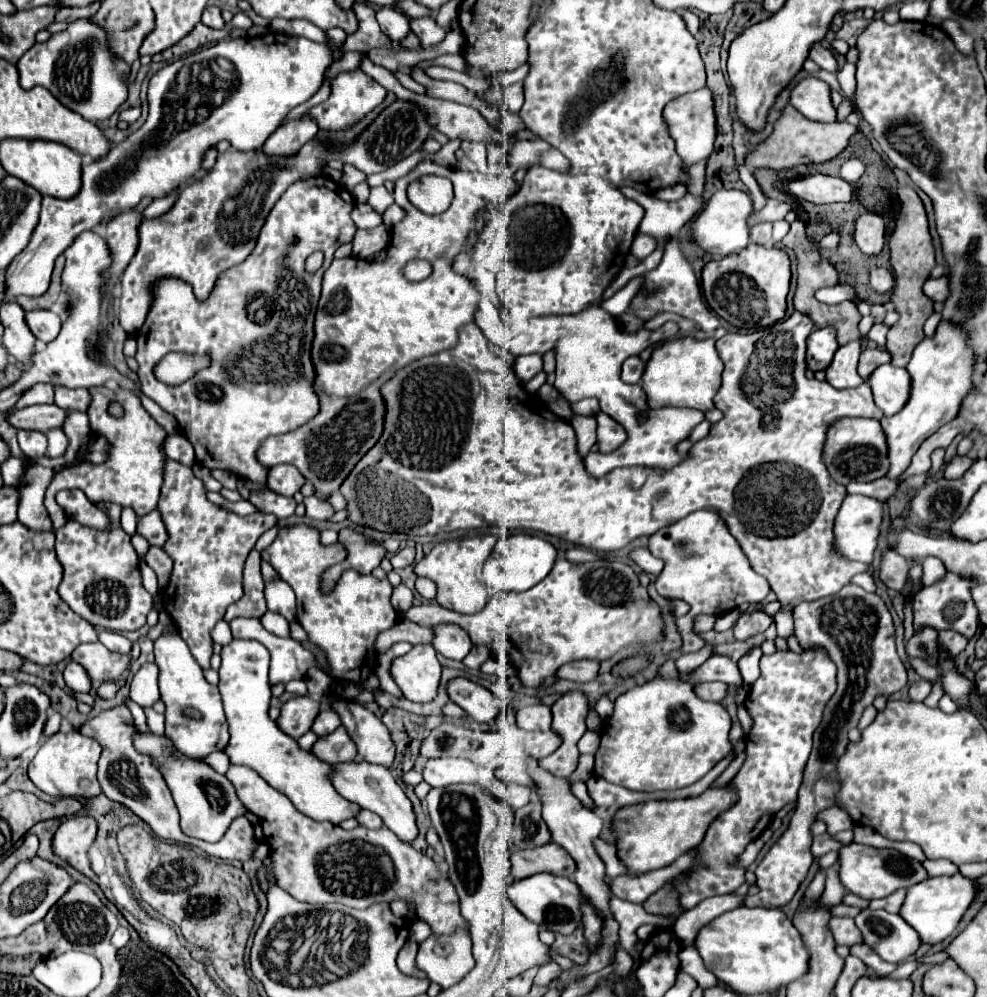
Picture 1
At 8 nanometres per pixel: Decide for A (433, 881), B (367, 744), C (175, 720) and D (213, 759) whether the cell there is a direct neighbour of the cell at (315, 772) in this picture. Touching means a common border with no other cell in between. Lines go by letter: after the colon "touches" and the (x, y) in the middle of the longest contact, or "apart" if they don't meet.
A: touches (284, 795)
B: apart
C: touches (226, 717)
D: touches (228, 756)

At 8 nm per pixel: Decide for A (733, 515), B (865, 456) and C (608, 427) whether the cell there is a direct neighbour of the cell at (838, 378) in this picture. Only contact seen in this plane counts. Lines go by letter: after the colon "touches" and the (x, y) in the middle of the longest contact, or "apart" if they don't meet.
A: touches (842, 388)
B: apart
C: apart

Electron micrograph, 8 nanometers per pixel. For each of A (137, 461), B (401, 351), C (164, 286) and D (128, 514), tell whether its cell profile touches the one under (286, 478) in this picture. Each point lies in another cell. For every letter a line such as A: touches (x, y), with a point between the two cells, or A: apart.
A: apart
B: touches (293, 466)
C: touches (265, 477)
D: apart

